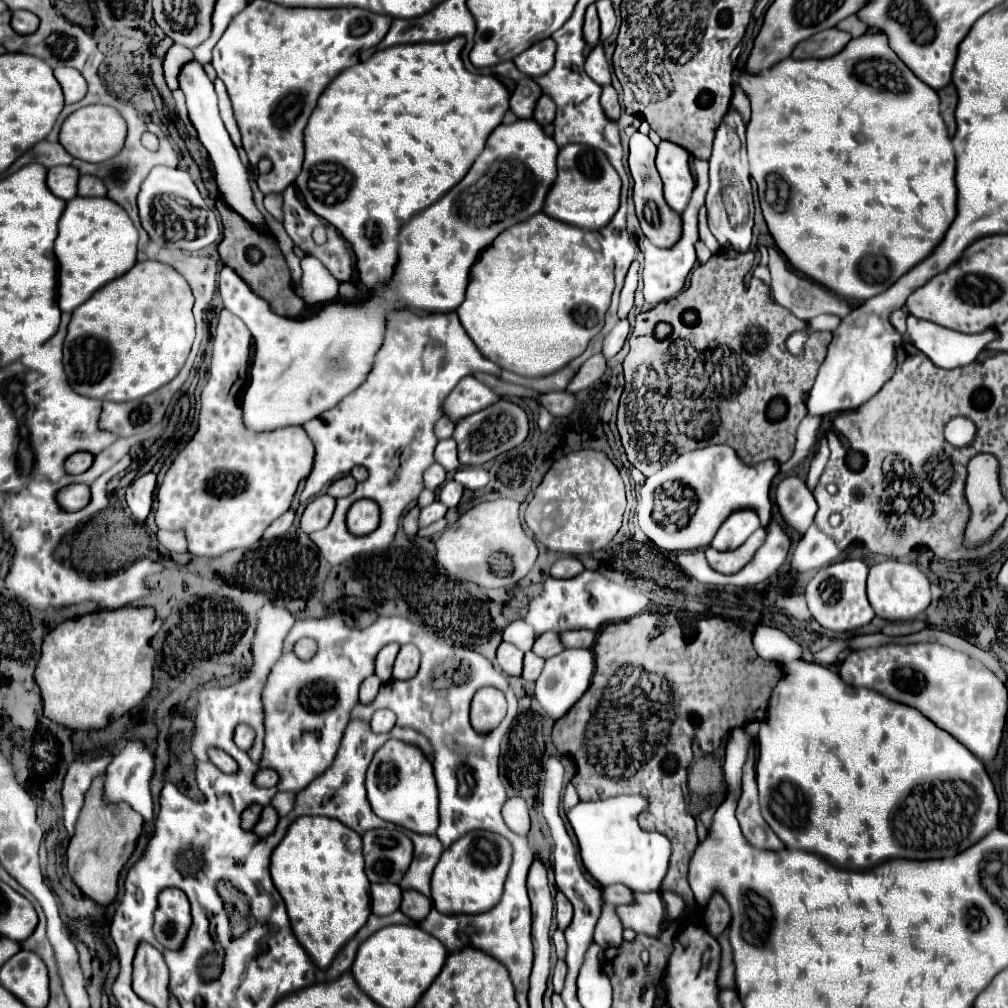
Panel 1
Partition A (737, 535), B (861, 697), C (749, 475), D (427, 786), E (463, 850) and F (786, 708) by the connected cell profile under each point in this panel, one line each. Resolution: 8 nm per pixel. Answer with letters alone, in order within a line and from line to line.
A
B F
C
D
E

